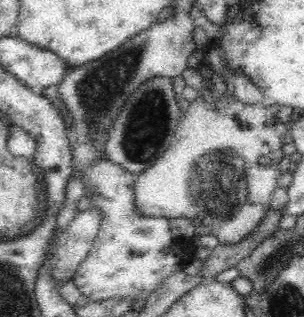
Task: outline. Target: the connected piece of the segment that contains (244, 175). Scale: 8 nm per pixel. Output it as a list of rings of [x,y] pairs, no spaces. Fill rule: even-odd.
[[[202,91],[199,92],[197,99],[194,99],[186,111],[181,112],[178,125],[174,130],[173,138],[171,139],[165,155],[159,157],[148,169],[144,169],[137,174],[136,181],[133,183],[133,190],[135,193],[134,203],[136,204],[136,214],[146,217],[163,217],[163,218],[183,218],[183,219],[201,219],[201,224],[209,227],[209,230],[214,237],[218,238],[219,244],[224,246],[232,246],[239,243],[242,239],[245,239],[249,235],[250,231],[256,231],[256,227],[260,225],[266,216],[266,213],[270,212],[270,201],[272,201],[272,193],[274,189],[278,187],[278,176],[281,174],[278,168],[278,163],[284,157],[282,147],[287,140],[283,128],[278,126],[272,121],[273,110],[266,106],[266,102],[254,103],[254,105],[245,105],[242,101],[239,101],[235,95],[230,95],[226,92],[224,97],[212,97],[208,98]],[[262,155],[268,155],[271,159],[270,166],[263,165],[258,162],[258,158]]]

